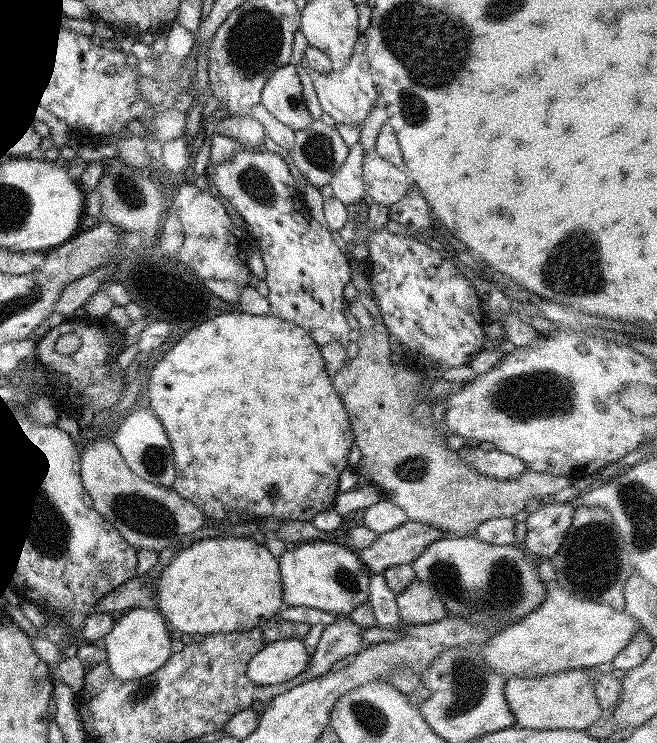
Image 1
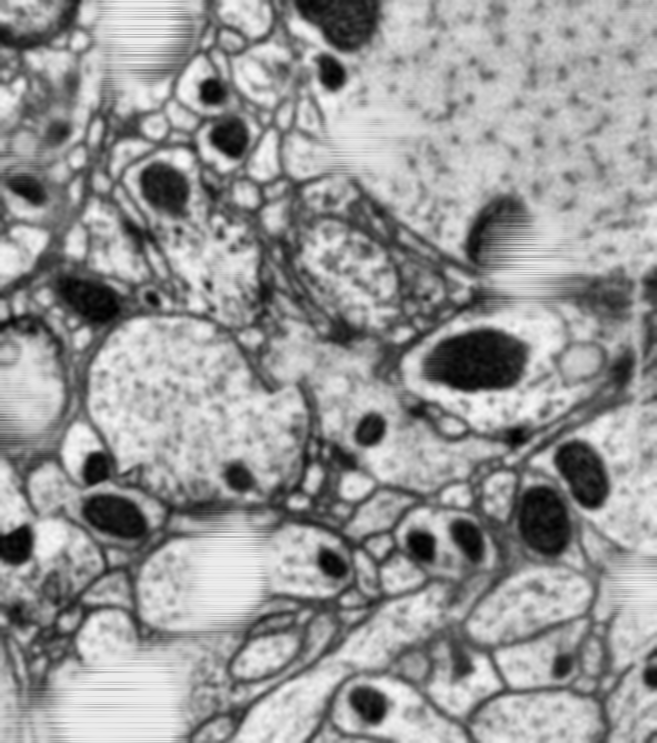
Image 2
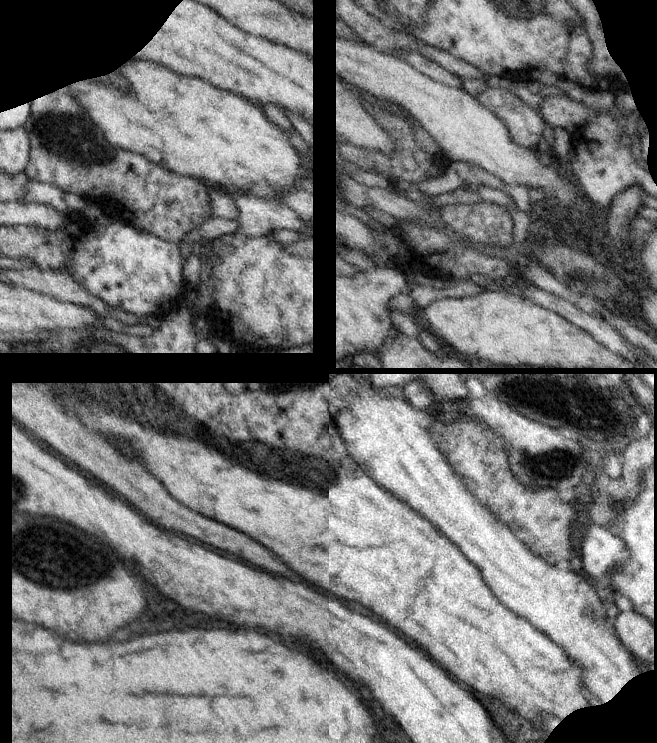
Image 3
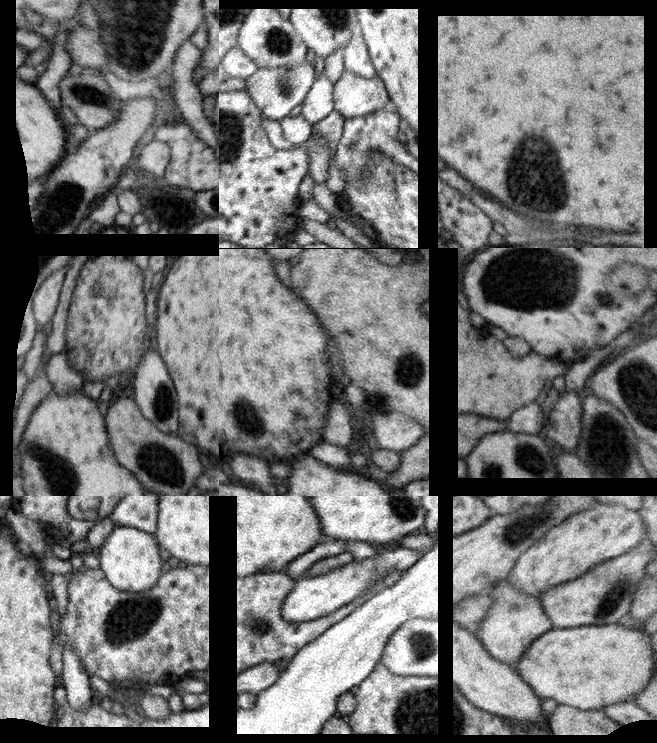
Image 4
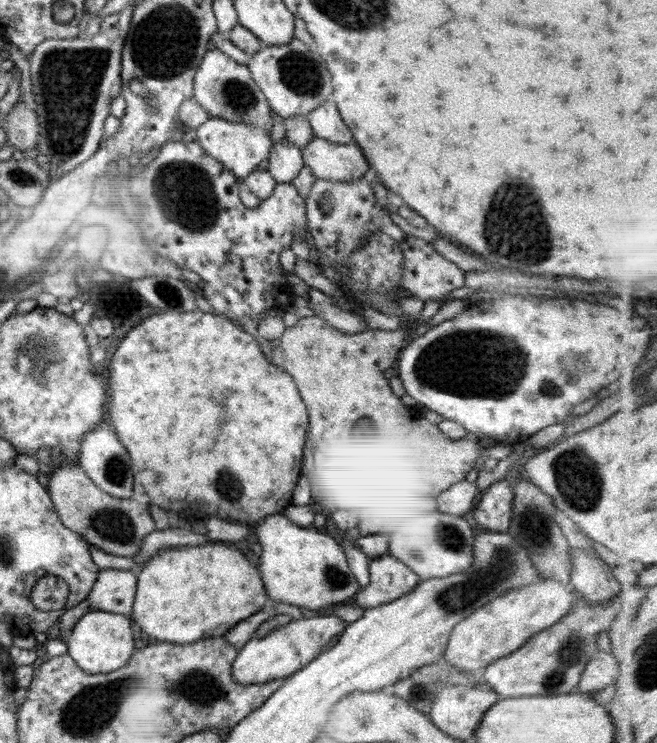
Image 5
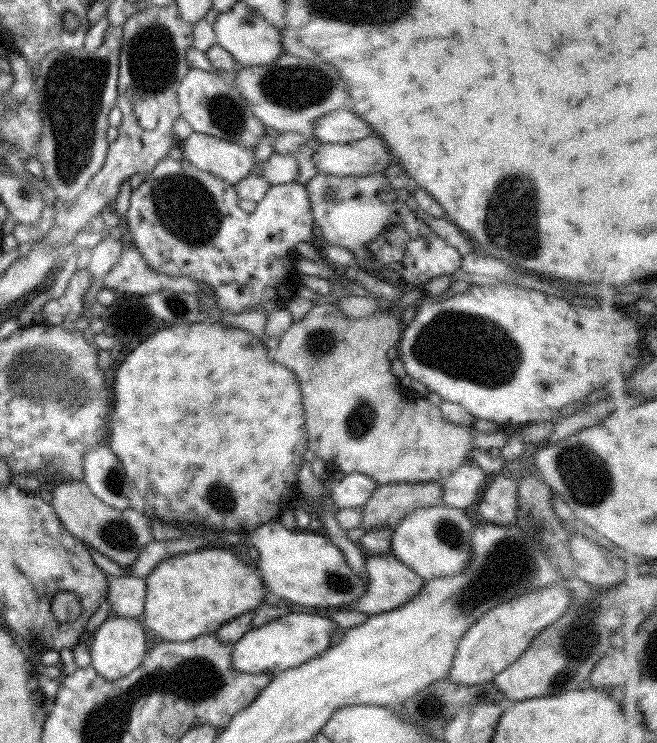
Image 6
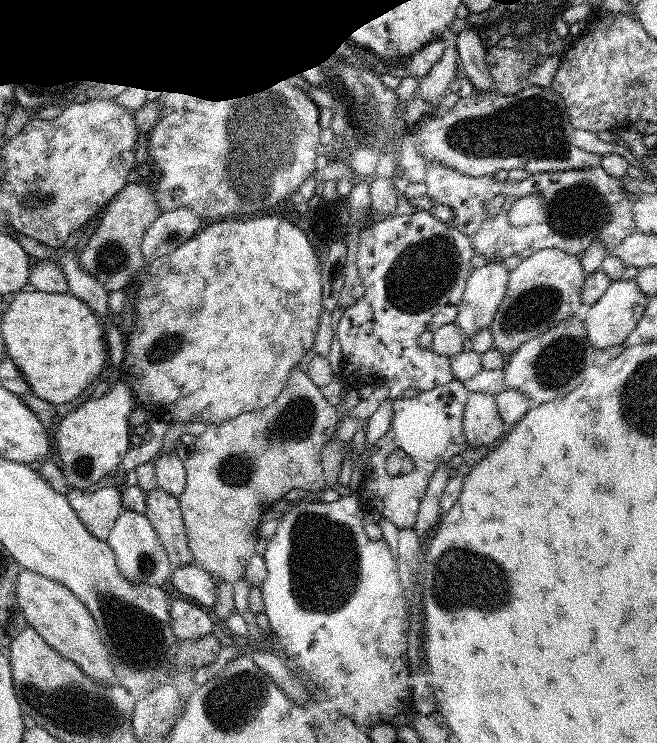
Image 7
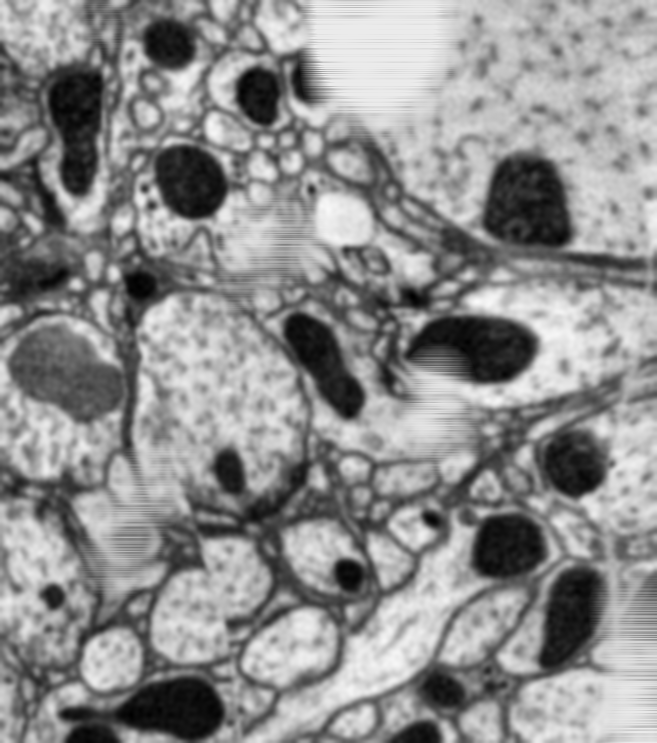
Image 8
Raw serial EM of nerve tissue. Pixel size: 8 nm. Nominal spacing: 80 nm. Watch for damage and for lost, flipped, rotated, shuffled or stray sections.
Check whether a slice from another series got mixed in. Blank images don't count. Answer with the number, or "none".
3

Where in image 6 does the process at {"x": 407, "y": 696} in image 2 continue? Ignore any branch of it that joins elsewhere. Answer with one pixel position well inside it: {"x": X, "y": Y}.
{"x": 372, "y": 729}

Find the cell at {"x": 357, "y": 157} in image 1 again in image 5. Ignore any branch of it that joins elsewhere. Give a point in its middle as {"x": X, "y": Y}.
{"x": 286, "y": 161}

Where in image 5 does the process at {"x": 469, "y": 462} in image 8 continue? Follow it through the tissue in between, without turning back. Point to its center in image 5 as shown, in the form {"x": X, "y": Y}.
{"x": 458, "y": 500}

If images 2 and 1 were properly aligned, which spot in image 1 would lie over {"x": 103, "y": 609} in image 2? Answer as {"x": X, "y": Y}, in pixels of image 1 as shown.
{"x": 137, "y": 611}

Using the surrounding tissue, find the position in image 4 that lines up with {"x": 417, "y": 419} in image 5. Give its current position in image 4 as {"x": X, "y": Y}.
{"x": 490, "y": 335}

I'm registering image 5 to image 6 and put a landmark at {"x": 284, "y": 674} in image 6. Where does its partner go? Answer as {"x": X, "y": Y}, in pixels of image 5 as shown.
{"x": 291, "y": 683}

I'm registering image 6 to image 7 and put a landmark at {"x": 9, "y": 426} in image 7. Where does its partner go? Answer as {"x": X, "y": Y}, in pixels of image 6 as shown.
{"x": 286, "y": 644}

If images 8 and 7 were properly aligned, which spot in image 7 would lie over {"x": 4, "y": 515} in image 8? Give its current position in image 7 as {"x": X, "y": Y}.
{"x": 107, "y": 129}

